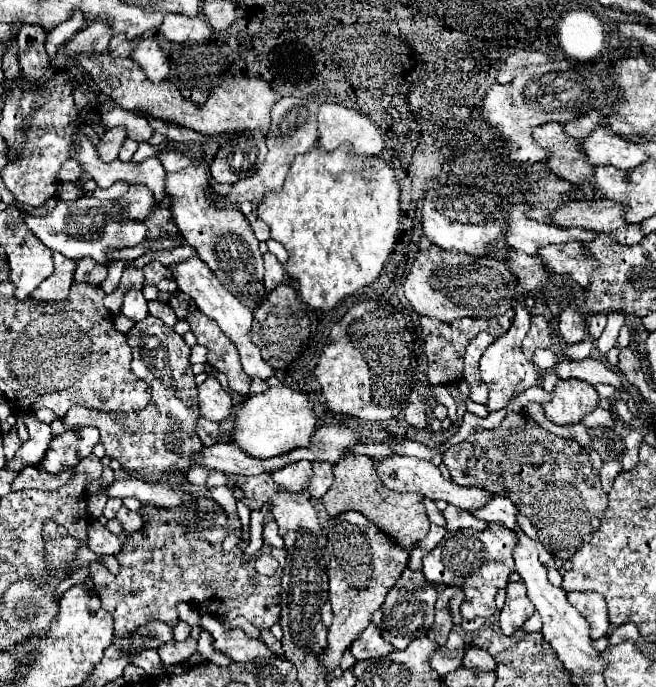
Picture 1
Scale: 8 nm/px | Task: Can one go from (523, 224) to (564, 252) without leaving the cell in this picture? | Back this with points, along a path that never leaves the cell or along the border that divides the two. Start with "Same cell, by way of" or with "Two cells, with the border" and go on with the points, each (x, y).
Two cells, with the border (537, 254), (537, 251), (541, 247), (546, 247), (547, 245), (559, 244), (560, 242), (567, 241), (582, 242)

